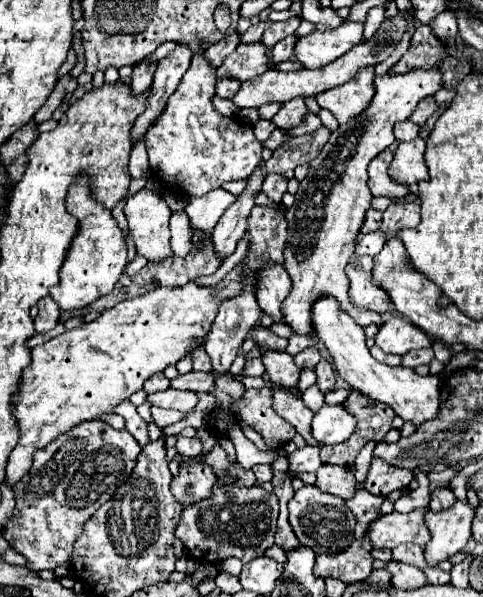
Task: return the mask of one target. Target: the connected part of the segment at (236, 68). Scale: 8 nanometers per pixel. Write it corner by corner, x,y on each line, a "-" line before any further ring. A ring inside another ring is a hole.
263,42
239,44
237,50
217,68
217,76
233,76
243,82
267,72
269,64
269,48

